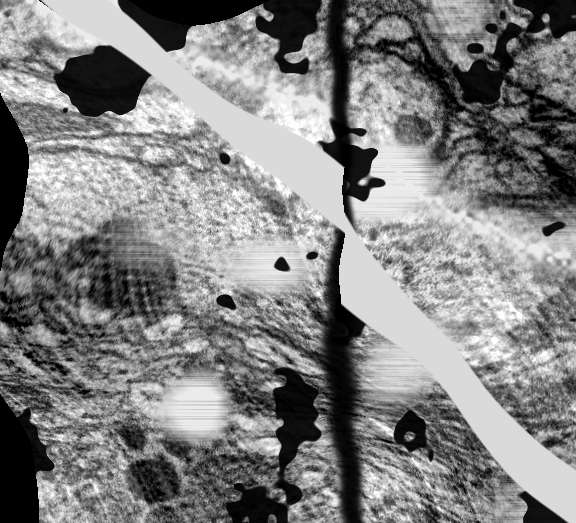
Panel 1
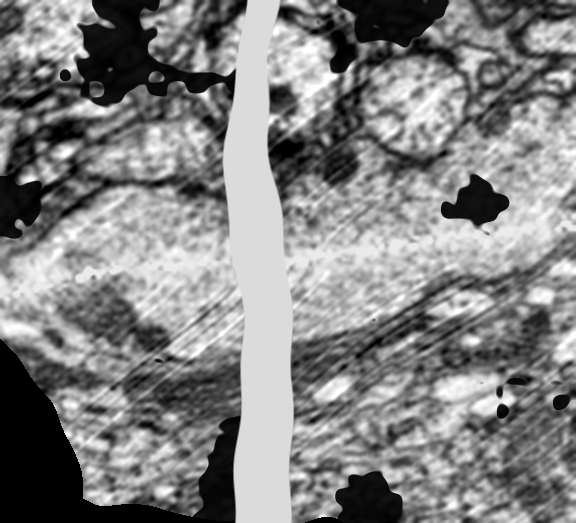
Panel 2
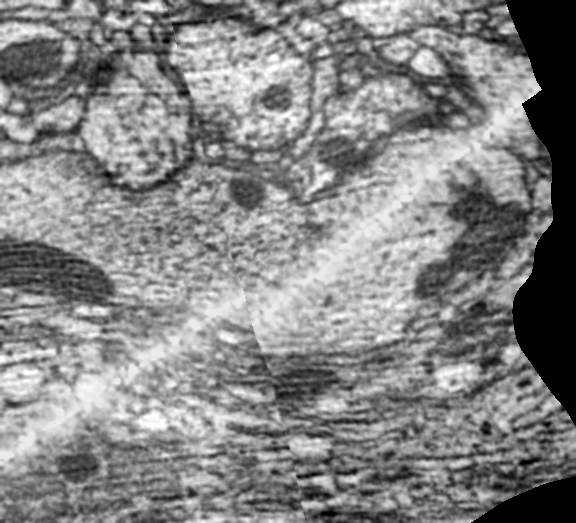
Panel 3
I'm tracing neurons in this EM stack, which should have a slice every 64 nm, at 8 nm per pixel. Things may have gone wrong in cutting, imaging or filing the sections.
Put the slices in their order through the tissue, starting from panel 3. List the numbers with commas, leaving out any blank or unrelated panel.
3, 2, 1

